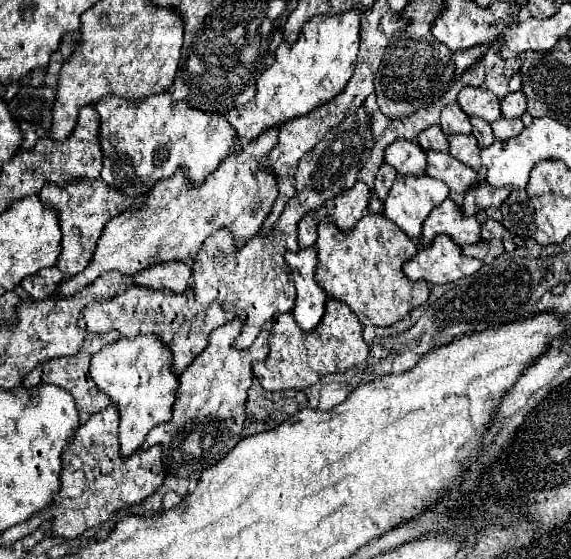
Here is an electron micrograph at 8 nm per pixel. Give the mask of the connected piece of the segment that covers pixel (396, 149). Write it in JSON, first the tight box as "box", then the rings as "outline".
{"box":[385,138,425,176],"outline":[[[397,138],[385,150],[385,162],[391,164],[399,174],[405,176],[421,176],[425,174],[425,152],[413,140]]]}

